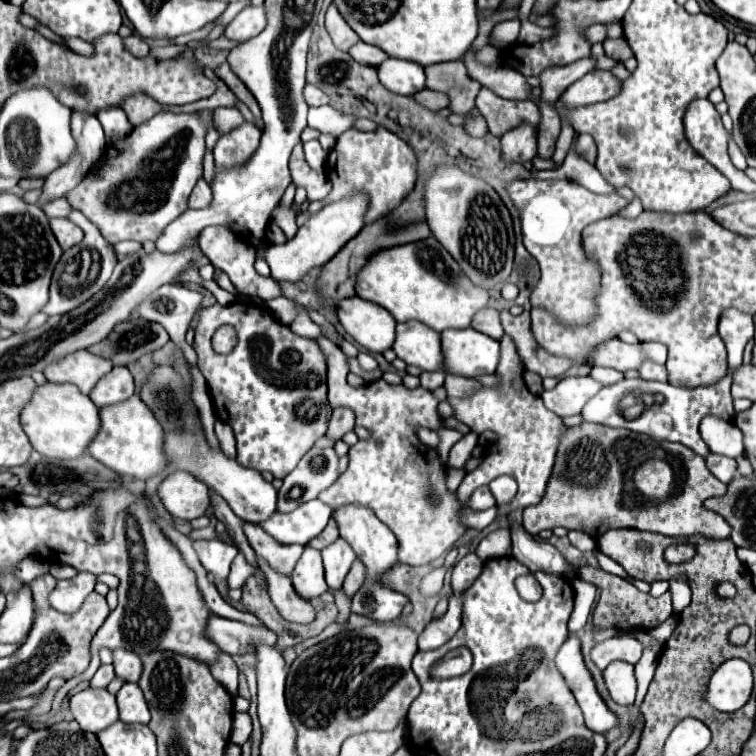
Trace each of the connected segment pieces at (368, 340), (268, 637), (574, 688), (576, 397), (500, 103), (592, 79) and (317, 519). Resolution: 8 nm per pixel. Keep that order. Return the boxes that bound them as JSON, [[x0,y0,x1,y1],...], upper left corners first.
[[338,297,398,353],[206,615,278,655],[554,635,618,733],[540,375,604,417],[476,87,540,137],[560,71,620,109],[260,499,332,545]]

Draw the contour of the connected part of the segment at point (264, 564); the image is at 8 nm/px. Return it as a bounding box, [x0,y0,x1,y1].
[258,557,314,623]

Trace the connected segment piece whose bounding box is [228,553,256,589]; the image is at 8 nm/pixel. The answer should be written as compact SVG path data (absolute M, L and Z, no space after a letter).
M238 553L236 559L232 561L232 569L230 569L230 575L228 575L228 587L230 589L236 589L236 587L242 587L244 581L248 577L252 577L256 573L256 569L252 569L252 565L248 565L244 553Z

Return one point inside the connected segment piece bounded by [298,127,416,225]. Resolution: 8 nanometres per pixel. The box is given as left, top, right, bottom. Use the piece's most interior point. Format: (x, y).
(377, 162)

